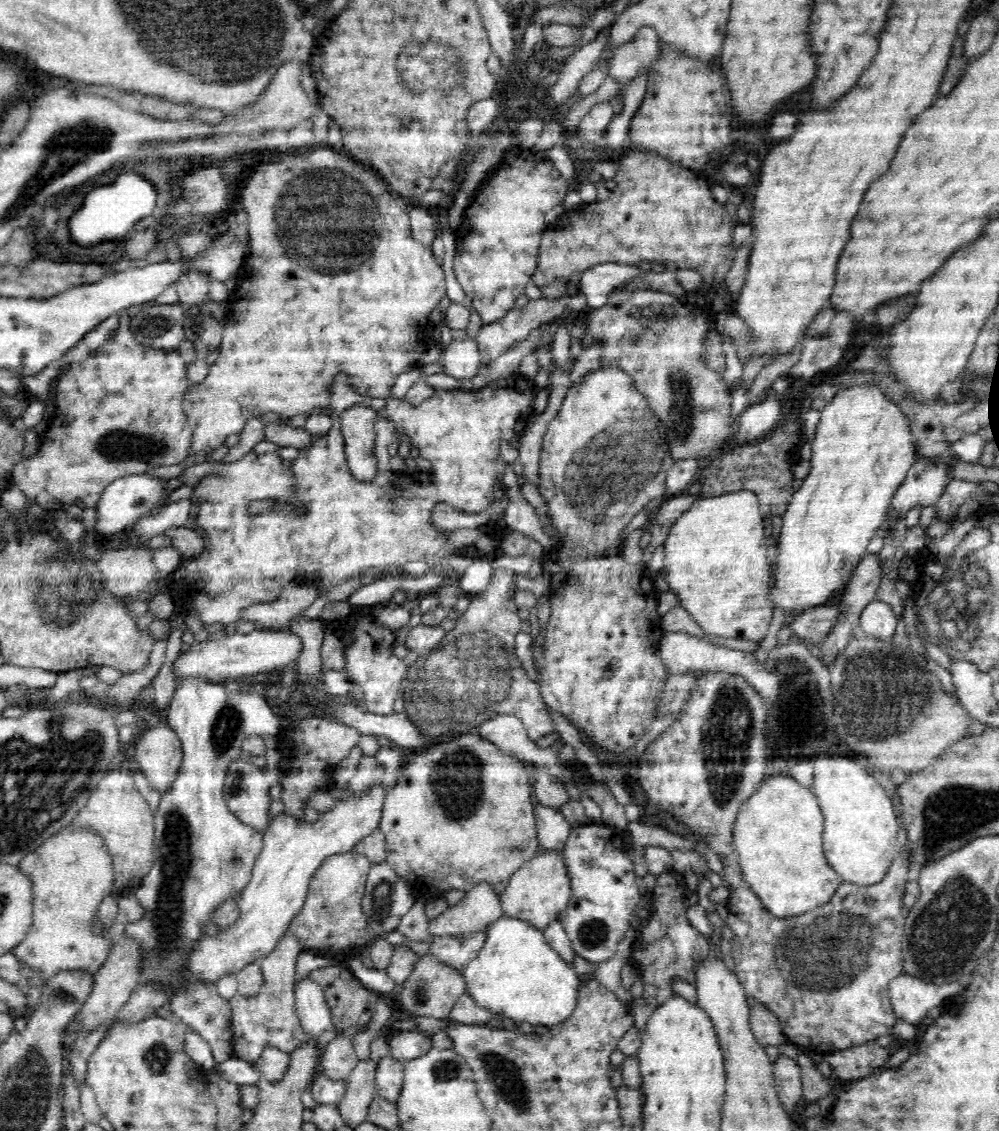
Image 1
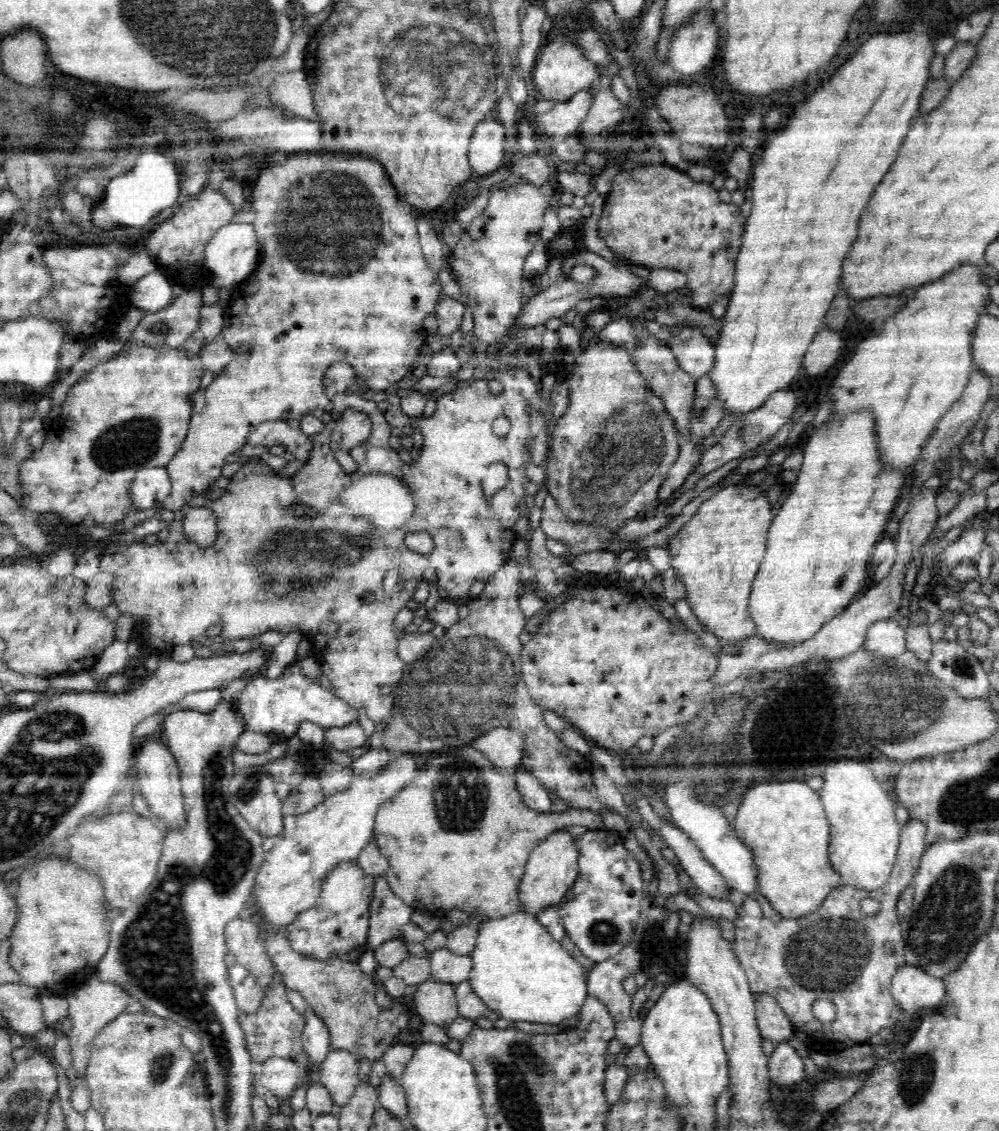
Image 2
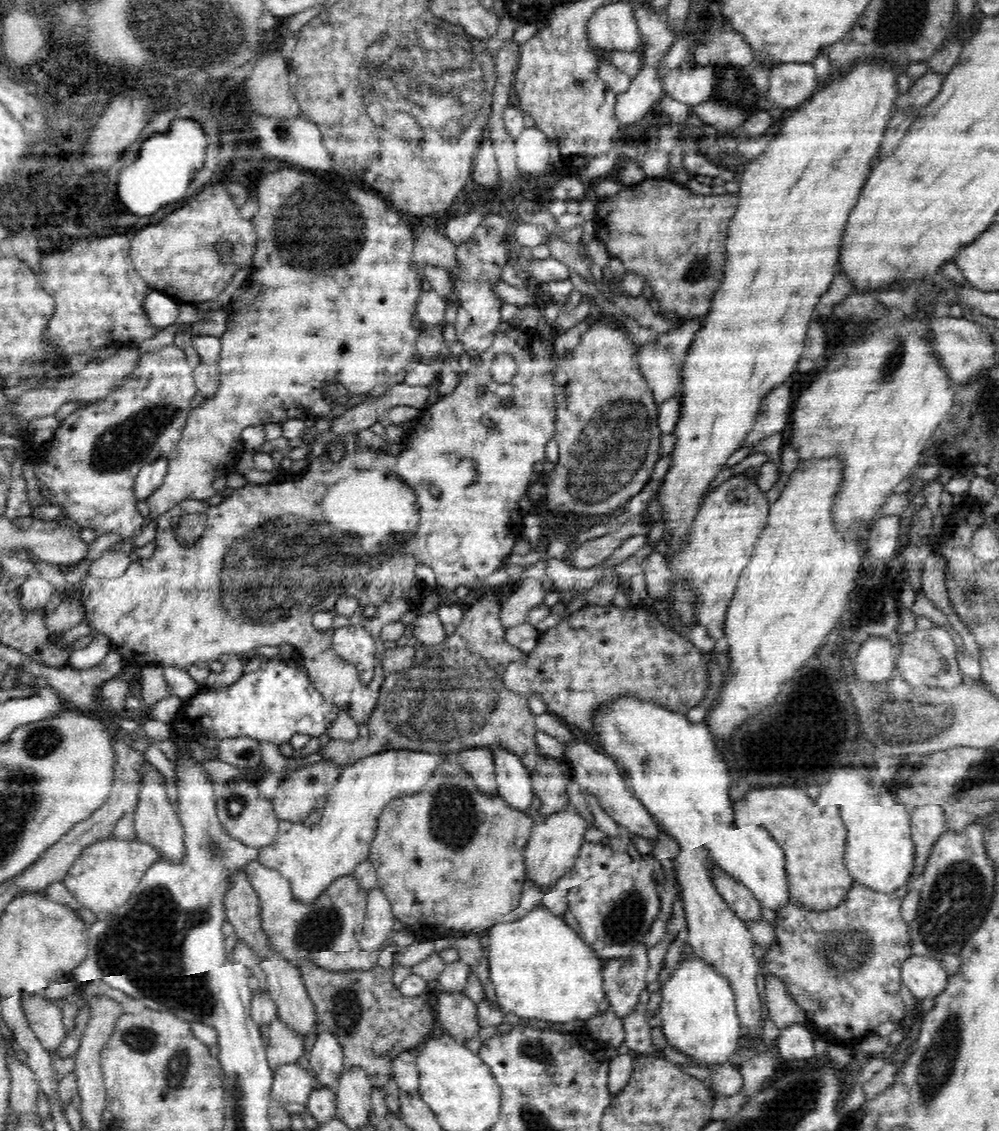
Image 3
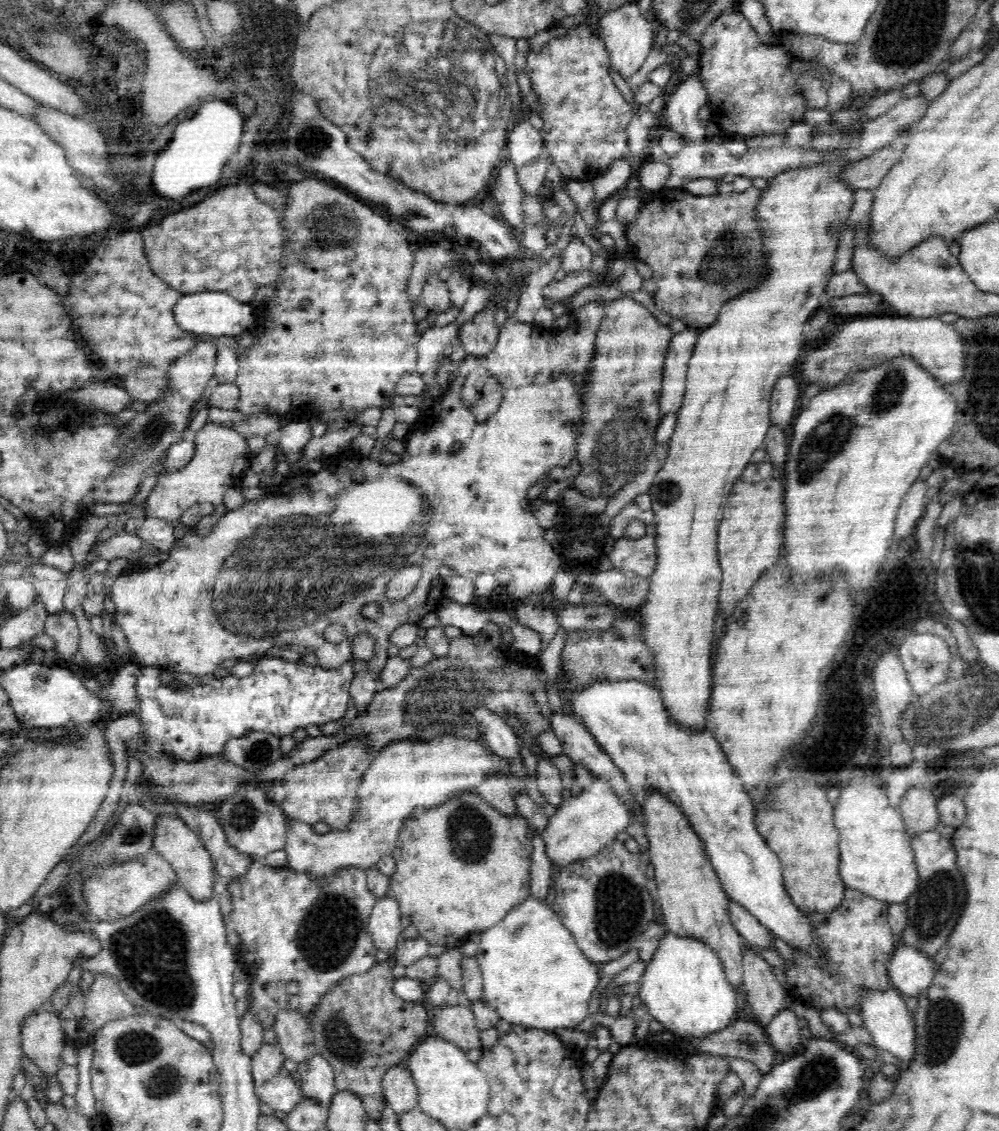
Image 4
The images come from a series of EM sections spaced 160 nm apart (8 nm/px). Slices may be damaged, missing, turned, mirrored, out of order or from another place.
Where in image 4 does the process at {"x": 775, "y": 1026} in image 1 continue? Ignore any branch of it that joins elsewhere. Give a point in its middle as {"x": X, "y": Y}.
{"x": 767, "y": 998}

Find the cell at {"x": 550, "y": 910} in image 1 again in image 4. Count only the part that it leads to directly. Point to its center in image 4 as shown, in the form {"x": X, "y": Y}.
{"x": 580, "y": 828}

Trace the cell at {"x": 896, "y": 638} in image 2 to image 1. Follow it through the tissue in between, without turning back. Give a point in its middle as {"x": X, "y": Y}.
{"x": 878, "y": 621}

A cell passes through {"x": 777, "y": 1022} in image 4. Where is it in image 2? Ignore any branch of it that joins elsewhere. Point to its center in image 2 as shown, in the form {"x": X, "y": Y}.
{"x": 786, "y": 1068}

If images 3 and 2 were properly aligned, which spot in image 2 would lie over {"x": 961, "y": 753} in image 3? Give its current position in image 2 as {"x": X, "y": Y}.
{"x": 972, "y": 750}

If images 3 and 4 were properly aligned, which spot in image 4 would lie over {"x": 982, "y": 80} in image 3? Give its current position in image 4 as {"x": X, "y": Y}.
{"x": 993, "y": 77}

